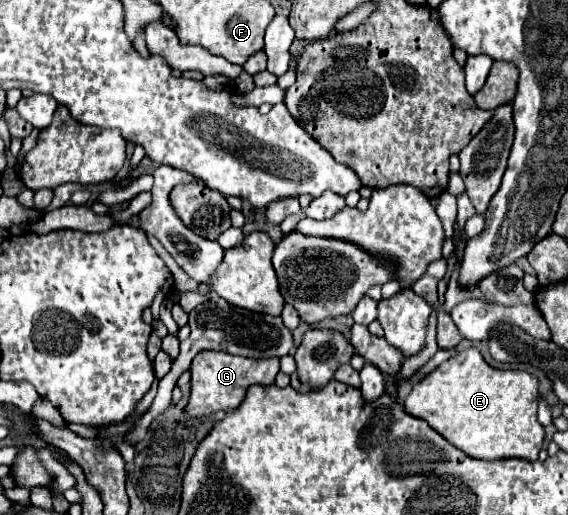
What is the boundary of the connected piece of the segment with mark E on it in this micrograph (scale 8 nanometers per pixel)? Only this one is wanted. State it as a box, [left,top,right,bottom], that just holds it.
[405,348,545,460]

